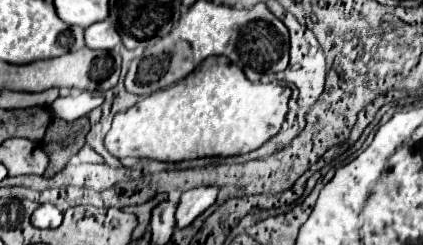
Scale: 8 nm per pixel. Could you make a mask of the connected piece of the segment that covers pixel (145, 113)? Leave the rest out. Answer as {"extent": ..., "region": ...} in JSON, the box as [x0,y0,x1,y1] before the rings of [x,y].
{"extent":[105,56,289,162],"region":[[[209,56],[185,80],[115,114],[105,148],[119,160],[137,156],[161,162],[247,154],[281,130],[289,96],[287,86],[249,82],[229,58]]]}

